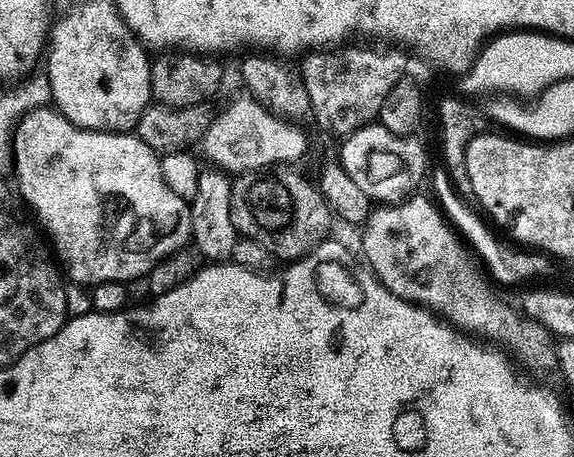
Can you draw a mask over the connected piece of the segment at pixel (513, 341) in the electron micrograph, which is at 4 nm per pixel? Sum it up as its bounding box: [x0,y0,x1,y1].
[362,195,557,372]

